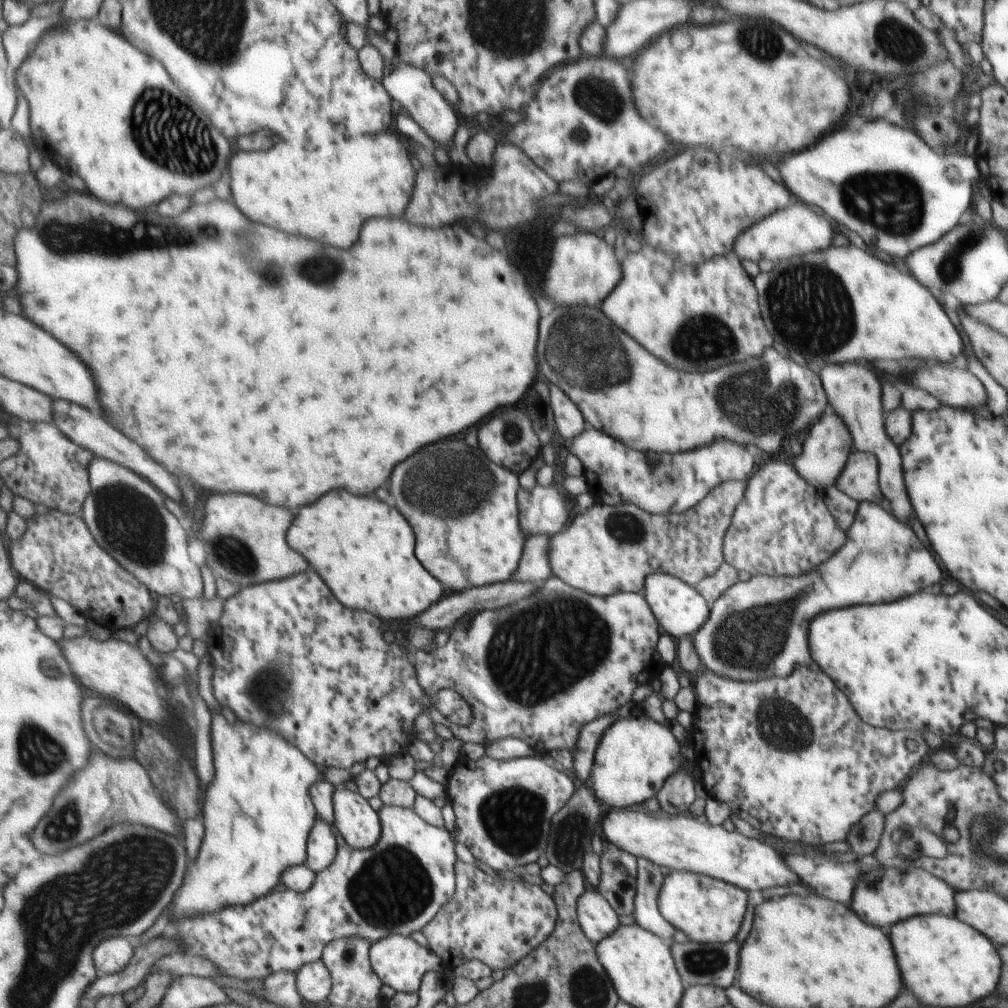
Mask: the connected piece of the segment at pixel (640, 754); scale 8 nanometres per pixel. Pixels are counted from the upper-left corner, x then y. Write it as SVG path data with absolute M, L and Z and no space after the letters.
M633 715L615 719L607 728L604 733L601 733L597 746L594 750L593 762L590 768L588 778L591 778L591 788L593 794L609 808L627 808L645 802L651 797L657 796L661 790L661 780L669 778L677 766L677 758L675 762L671 760L671 754L677 754L677 742L671 736L671 732L661 726L657 722L647 718L636 718Z

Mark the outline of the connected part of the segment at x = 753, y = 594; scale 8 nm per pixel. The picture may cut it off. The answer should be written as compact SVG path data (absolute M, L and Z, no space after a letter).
M859 502L857 506L857 514L853 524L845 530L846 542L843 546L835 551L825 563L814 568L813 571L799 575L798 577L768 577L765 575L750 576L746 581L739 581L733 583L729 588L726 588L713 602L711 614L705 623L698 628L697 632L693 634L693 644L695 652L699 655L701 664L705 666L707 671L715 672L716 675L736 680L736 681L756 681L759 679L766 679L769 677L785 678L791 674L791 671L799 667L813 666L813 660L809 652L809 624L811 620L815 620L817 616L823 614L825 611L835 610L836 608L843 608L843 606L855 606L855 604L881 604L881 602L893 602L899 600L903 596L909 596L913 592L917 592L921 586L933 586L939 582L941 578L941 570L935 564L933 556L919 544L919 540L915 538L915 534L911 532L909 526L895 522L883 508L879 508L873 502Z

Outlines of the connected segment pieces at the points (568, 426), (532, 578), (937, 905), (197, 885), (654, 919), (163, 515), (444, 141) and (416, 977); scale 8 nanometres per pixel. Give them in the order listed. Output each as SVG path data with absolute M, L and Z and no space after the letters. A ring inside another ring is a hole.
M547 384L549 390L549 406L553 412L554 423L558 434L565 440L571 440L579 432L584 431L584 418L575 404L553 384Z
M531 536L527 538L527 556L523 556L523 568L519 568L519 576L511 576L511 580L539 584L551 574L549 564L545 560L548 536Z
M874 867L862 872L859 888L855 888L855 900L851 900L851 908L867 920L867 924L879 924L879 928L891 926L897 920L914 916L945 914L954 916L955 890L942 878L919 867Z
M215 716L213 748L217 774L207 792L205 804L207 836L197 860L191 864L189 876L179 890L179 896L175 896L175 900L171 900L169 906L165 907L169 919L167 930L171 927L177 929L183 919L198 919L208 913L219 913L229 906L250 905L271 894L269 892L279 882L283 883L282 876L288 868L305 864L310 832L317 823L318 810L310 795L310 788L326 780L326 770L313 758L309 760L297 746L291 746L285 738L273 732L259 730L257 726L233 726L225 716Z
M643 857L636 859L636 887L633 897L633 918L637 926L662 938L667 944L675 931L658 910L656 898L663 880L659 866Z
M95 458L89 474L92 489L80 515L100 546L111 553L111 556L114 556L125 569L139 578L156 599L158 596L169 598L177 596L182 602L203 599L203 572L191 560L189 538L185 532L186 525L169 512L165 495L130 468L123 468L121 464L115 464L105 458Z
M399 62L397 67L388 75L380 78L383 88L391 95L391 100L397 100L401 106L401 112L409 114L413 122L429 136L433 142L433 154L441 166L447 164L445 146L452 140L457 130L457 116L453 111L454 106L444 100L433 88L429 75L420 68ZM441 156L441 160L439 160Z
M387 935L385 938L373 941L369 948L370 967L382 979L383 984L392 988L394 992L415 992L418 990L421 976L427 970L439 971L439 958L427 947L420 946L411 937L403 935Z

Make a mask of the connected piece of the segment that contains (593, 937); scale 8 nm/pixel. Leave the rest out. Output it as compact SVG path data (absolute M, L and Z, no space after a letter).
M596 890L582 892L576 912L582 931L594 943L609 936L619 926L617 914Z

